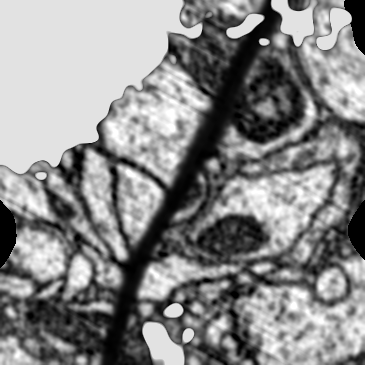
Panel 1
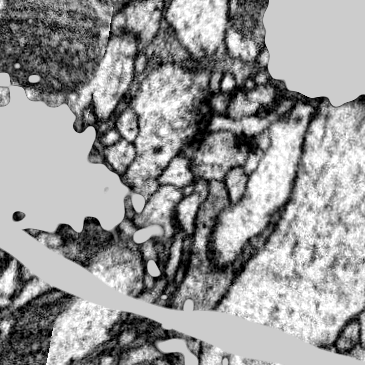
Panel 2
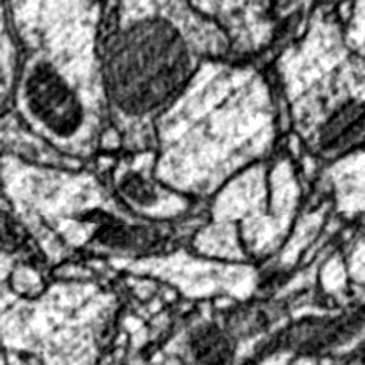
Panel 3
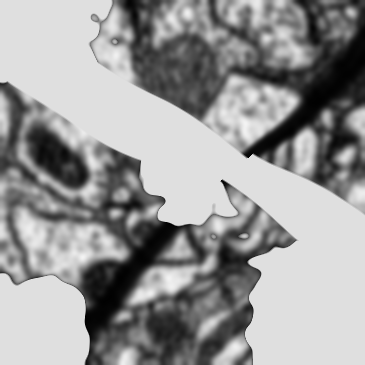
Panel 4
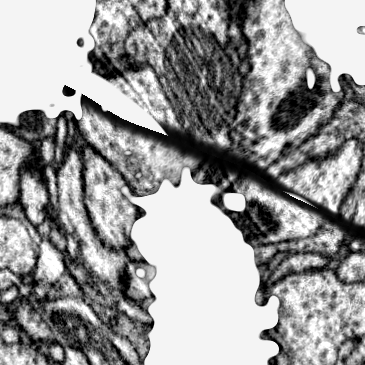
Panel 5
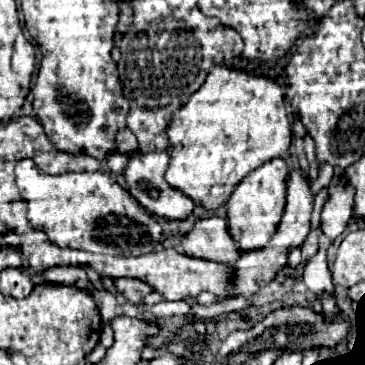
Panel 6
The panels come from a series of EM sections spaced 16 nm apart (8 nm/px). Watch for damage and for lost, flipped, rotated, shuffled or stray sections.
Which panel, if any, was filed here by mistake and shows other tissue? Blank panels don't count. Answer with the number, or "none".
2

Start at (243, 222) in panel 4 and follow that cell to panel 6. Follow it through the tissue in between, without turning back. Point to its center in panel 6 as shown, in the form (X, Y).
(254, 209)

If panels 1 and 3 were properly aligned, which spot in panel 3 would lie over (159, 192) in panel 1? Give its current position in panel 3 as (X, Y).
(223, 193)

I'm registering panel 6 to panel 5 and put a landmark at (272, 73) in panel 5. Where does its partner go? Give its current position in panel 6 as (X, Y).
(91, 64)

